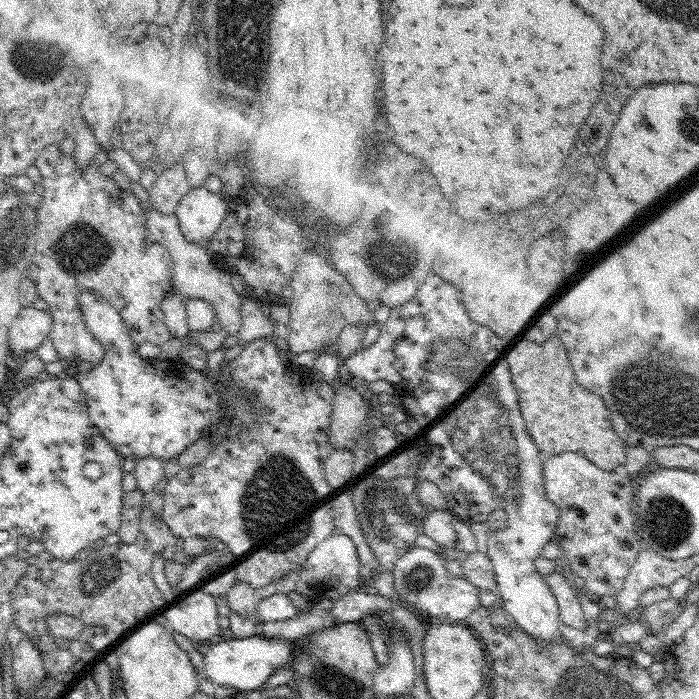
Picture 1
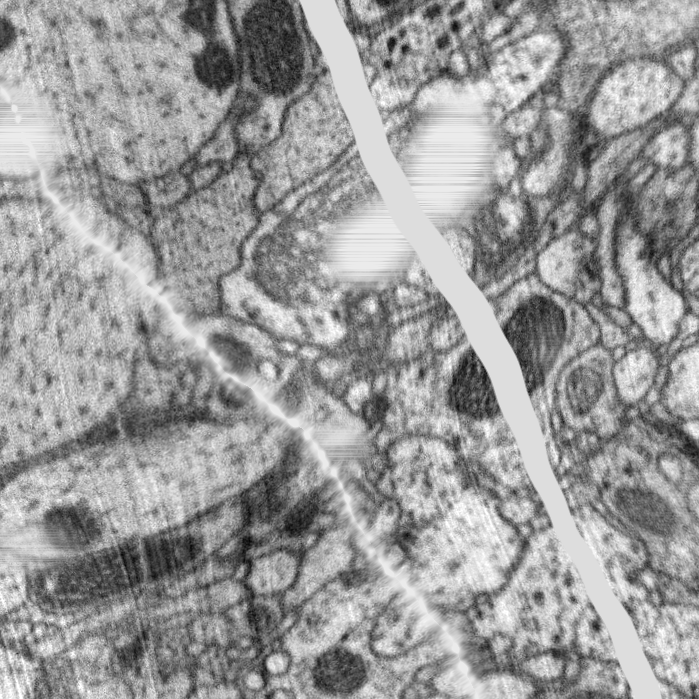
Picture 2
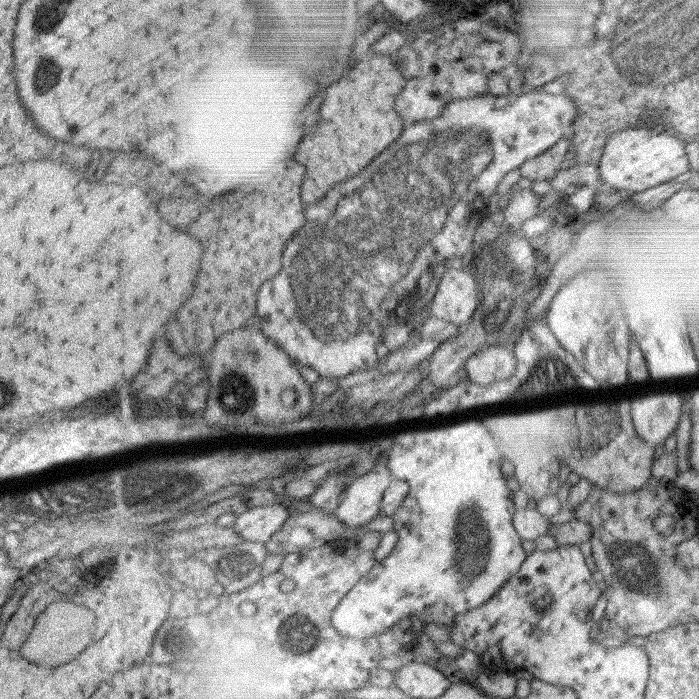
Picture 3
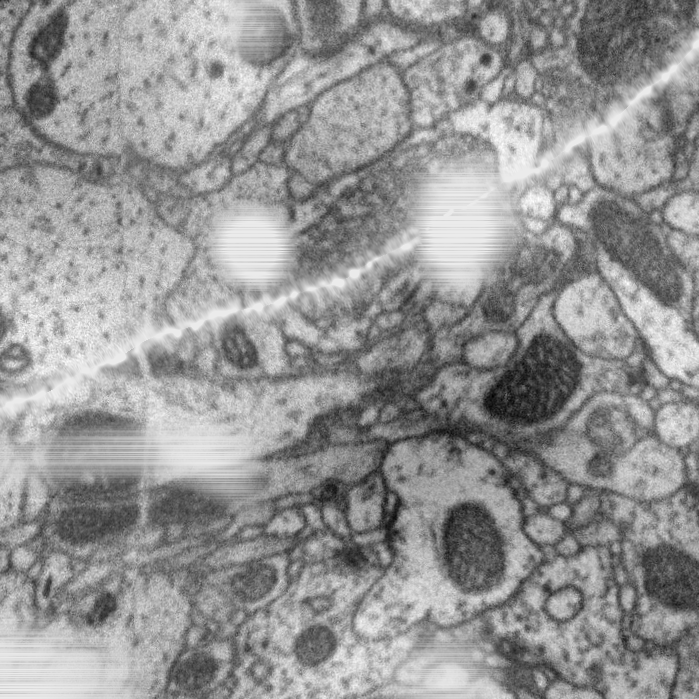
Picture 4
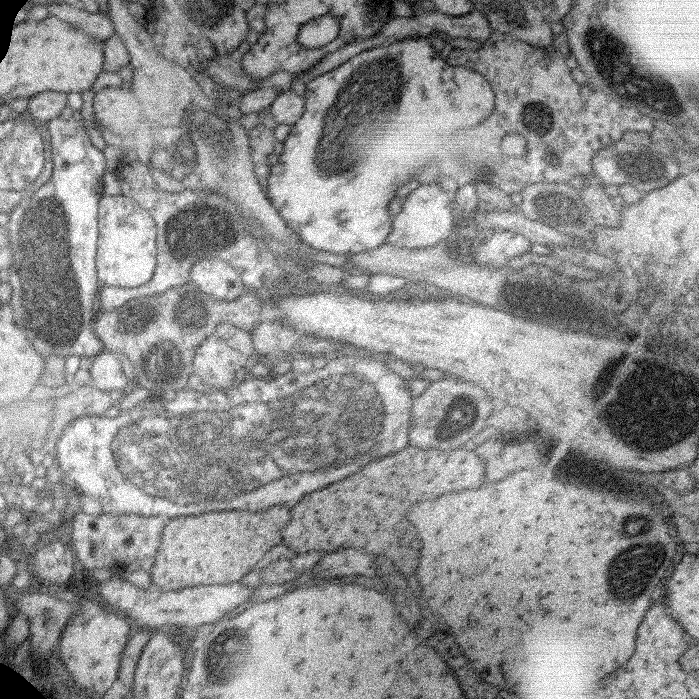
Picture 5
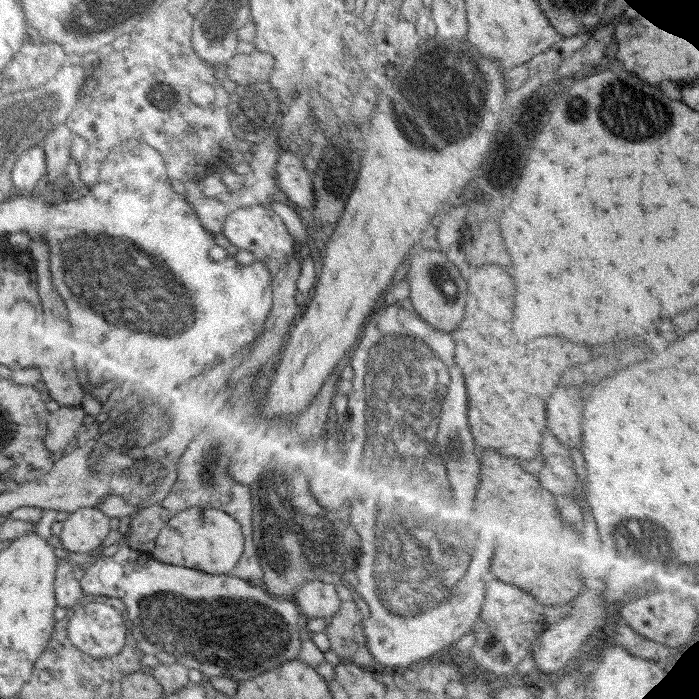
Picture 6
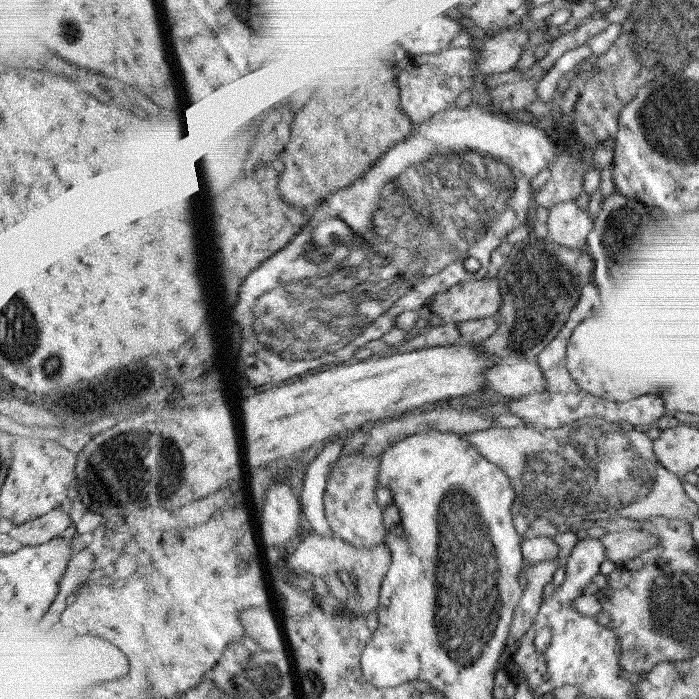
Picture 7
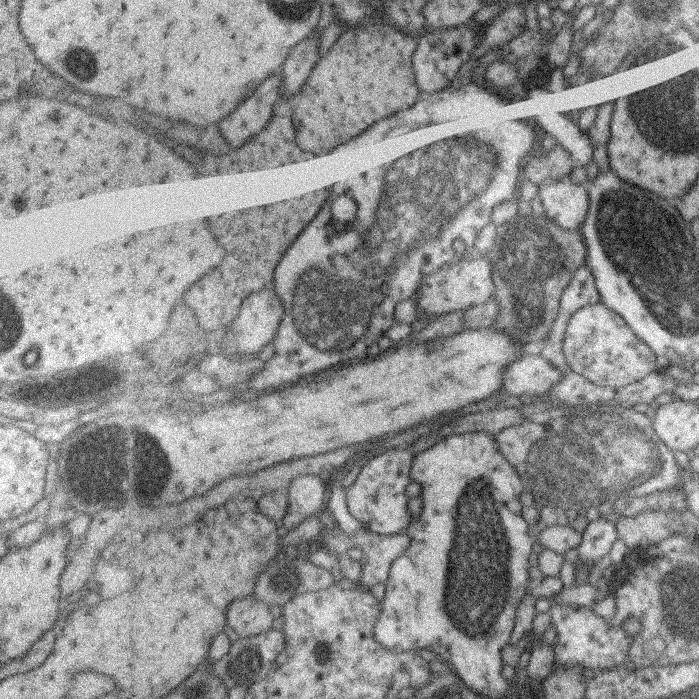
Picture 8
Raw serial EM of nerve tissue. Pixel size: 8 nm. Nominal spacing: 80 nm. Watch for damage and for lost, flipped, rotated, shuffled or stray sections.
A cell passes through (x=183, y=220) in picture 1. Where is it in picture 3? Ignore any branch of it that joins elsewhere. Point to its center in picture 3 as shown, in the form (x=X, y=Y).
(x=258, y=524)

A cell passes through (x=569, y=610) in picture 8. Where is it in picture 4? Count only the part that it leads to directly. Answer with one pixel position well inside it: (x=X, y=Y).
(x=592, y=652)

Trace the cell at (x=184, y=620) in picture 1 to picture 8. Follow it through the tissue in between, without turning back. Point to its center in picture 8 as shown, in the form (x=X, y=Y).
(x=682, y=424)

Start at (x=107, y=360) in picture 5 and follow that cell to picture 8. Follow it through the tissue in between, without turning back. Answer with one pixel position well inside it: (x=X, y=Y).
(x=568, y=204)

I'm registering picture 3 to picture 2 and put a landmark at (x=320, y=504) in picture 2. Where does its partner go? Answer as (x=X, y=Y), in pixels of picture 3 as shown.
(x=304, y=471)

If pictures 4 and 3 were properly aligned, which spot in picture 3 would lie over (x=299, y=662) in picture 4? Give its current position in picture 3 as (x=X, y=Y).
(x=283, y=647)

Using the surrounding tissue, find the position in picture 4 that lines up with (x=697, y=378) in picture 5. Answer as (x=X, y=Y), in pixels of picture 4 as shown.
(x=76, y=502)

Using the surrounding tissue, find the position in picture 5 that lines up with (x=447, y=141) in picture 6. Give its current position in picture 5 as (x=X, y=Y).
(x=600, y=416)

